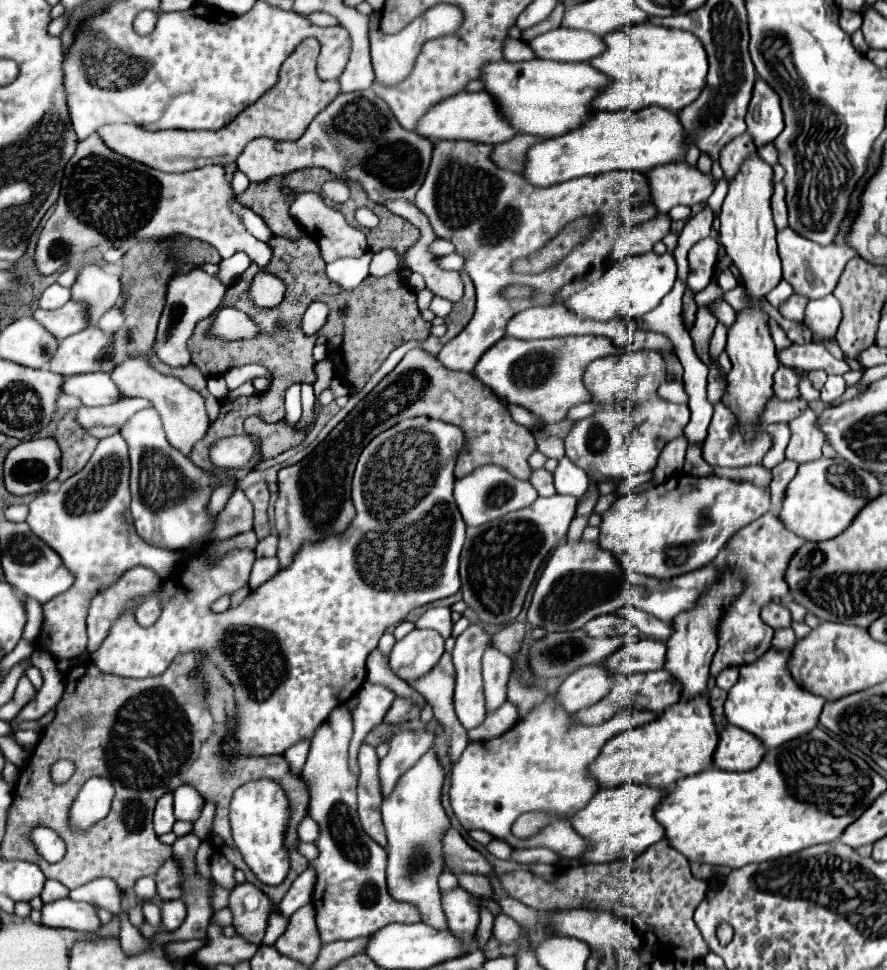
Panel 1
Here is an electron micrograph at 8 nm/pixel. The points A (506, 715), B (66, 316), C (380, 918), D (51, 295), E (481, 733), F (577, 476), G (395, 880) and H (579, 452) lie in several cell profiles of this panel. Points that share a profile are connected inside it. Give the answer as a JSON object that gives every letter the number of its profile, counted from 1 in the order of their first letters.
{"A":1,"B":2,"C":3,"D":4,"E":1,"F":5,"G":6,"H":7}

